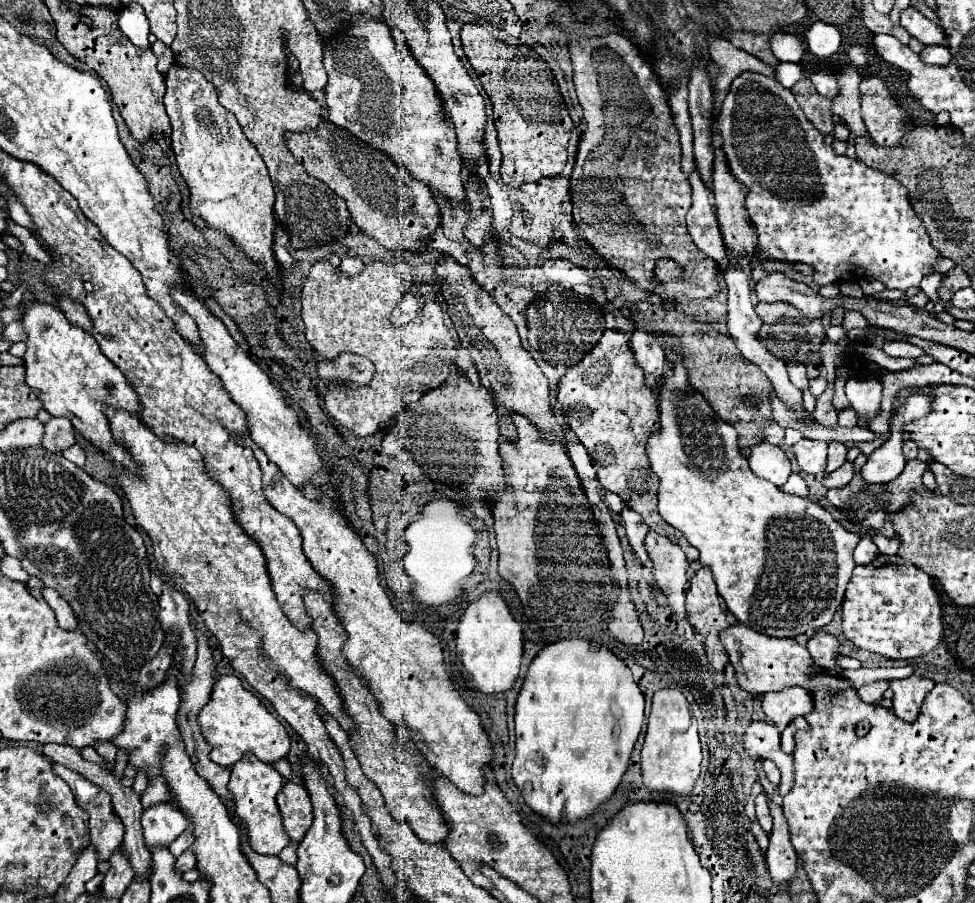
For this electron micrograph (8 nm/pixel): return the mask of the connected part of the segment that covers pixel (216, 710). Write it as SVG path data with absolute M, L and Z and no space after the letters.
M219 676L213 684L209 702L201 708L197 722L211 744L209 758L219 766L233 766L243 752L253 752L261 762L273 764L289 752L289 736L285 726L267 710L267 706L249 690L243 688L237 676Z

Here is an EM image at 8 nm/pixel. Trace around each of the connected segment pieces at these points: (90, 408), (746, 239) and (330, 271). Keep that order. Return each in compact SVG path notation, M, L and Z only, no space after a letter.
M39 300L21 302L21 306L23 306L23 314L19 322L23 324L27 334L27 352L23 356L25 378L29 386L39 392L37 396L43 400L45 410L51 416L69 418L73 428L79 430L93 446L109 454L115 462L121 462L123 466L133 470L135 462L129 458L129 452L113 440L109 422L105 414L101 412L103 404L113 404L129 412L137 412L139 408L137 394L125 382L125 376L121 374L121 370L117 370L117 366L113 366L103 356L95 338L83 328L71 324L57 306L51 306Z
M717 146L717 160L713 164L713 194L715 194L715 214L719 220L719 228L725 240L725 246L731 248L737 256L753 256L757 250L757 234L753 232L753 224L749 220L749 212L745 212L745 196L749 188L739 180L733 180L729 172L729 164L725 164L723 148Z
M317 262L311 266L311 272L307 276L307 282L301 292L303 302L303 322L305 322L305 336L307 342L313 346L313 350L325 358L335 358L337 352L353 352L369 358L377 372L371 384L361 388L341 388L341 386L329 386L325 394L325 410L347 430L351 430L355 436L365 438L369 434L375 434L381 426L385 426L399 410L409 404L417 402L425 392L437 388L445 376L451 374L455 368L455 348L451 334L444 324L441 306L443 302L437 298L433 284L419 284L417 292L421 298L425 298L422 314L430 317L434 324L407 324L405 328L393 328L389 322L389 314L401 300L401 296L413 286L413 270L407 264L385 264L385 262L371 262L365 266L365 270L357 278L347 278L341 274L339 268L333 268L329 262Z

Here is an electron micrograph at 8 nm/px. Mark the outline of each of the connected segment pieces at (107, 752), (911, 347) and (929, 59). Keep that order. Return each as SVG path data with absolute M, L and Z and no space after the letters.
M103 740L93 742L93 748L97 750L97 754L99 754L99 756L103 756L103 758L111 764L111 770L113 770L113 766L115 766L115 754L117 754L117 748L113 748L113 744L111 744L111 742L103 742Z
M899 340L885 342L883 352L893 356L893 358L921 358L921 356L925 356L925 352L921 348L915 348L915 344L899 342Z
M933 44L933 46L925 46L923 52L919 54L919 58L921 58L925 64L939 64L939 66L945 66L945 64L949 64L951 54L949 54L949 48L947 48L947 46Z

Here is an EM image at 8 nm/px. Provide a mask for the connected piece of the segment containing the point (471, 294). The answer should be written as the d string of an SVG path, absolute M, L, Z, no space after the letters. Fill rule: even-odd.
M443 258L443 264L435 270L435 282L441 288L441 294L447 304L449 318L453 320L453 326L459 334L459 342L463 348L467 348L471 360L477 366L481 384L491 392L493 400L499 402L499 420L501 420L501 436L507 440L515 440L515 428L513 428L513 412L527 416L529 422L545 434L553 434L567 450L565 434L559 422L553 416L553 410L549 406L549 386L547 378L531 358L531 354L521 346L517 328L513 320L493 302L493 298L475 282L473 274L459 266L453 258Z

